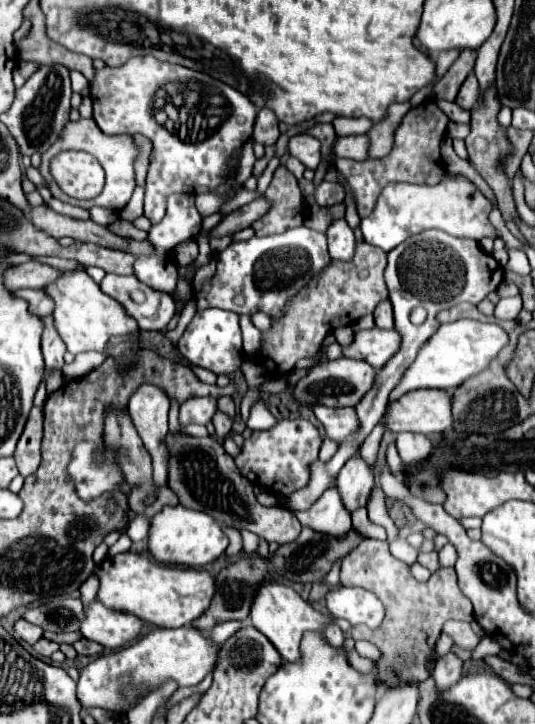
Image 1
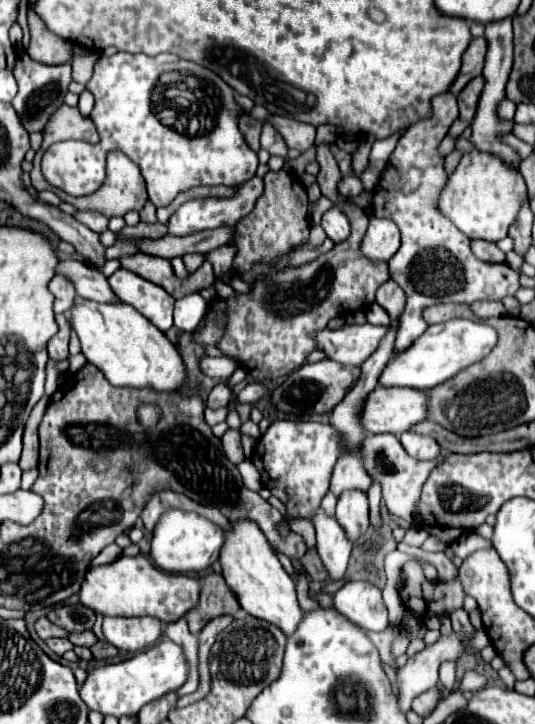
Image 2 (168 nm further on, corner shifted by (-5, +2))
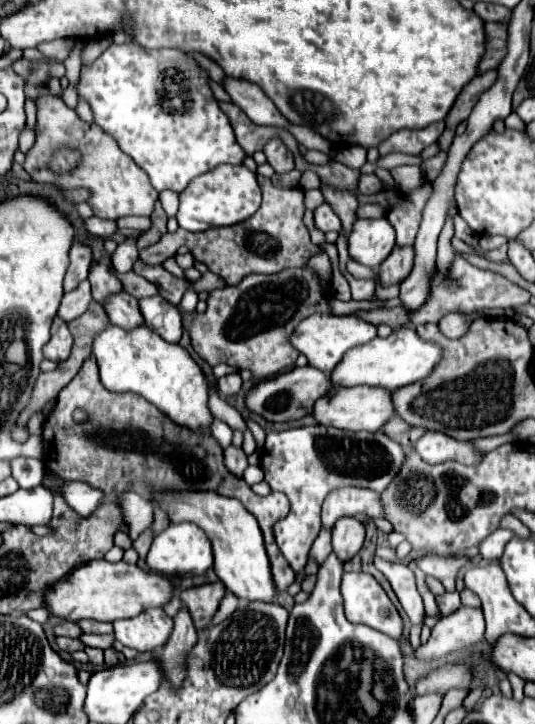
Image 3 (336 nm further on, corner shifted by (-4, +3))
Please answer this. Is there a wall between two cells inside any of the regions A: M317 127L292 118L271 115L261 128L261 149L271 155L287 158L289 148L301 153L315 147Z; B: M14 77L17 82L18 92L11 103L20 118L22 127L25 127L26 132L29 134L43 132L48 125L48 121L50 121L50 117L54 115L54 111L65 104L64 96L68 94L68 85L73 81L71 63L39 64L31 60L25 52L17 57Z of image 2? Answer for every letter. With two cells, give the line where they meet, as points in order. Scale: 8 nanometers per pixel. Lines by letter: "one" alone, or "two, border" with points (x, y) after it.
A: two, border (267, 121), (275, 128), (288, 148)
B: one

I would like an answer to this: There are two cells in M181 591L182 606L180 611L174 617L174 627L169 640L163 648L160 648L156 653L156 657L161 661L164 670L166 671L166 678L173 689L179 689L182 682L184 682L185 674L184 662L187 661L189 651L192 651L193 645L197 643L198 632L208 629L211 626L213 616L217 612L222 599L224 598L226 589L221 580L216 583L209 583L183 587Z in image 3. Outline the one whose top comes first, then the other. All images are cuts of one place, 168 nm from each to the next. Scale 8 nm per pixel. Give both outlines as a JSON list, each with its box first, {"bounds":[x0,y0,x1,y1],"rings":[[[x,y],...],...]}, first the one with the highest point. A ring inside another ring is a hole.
[{"bounds":[181,580,226,632],"rings":[[[221,580],[216,583],[209,583],[183,587],[181,591],[181,601],[184,606],[187,606],[190,611],[194,627],[197,632],[208,629],[211,626],[213,616],[217,612],[222,599],[224,598],[226,589]]]},{"bounds":[156,605,198,689],"rings":[[[182,605],[180,611],[174,617],[174,627],[169,640],[163,648],[156,653],[161,661],[166,678],[173,689],[179,689],[184,682],[184,662],[187,661],[189,651],[197,643],[198,632],[188,611],[187,606]]]}]

